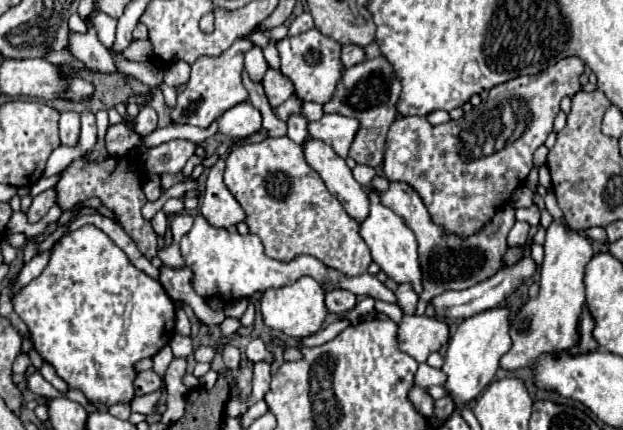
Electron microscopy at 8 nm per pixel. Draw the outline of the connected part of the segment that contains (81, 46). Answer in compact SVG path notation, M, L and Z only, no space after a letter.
M88 22L88 34L70 34L68 50L80 62L84 62L84 66L90 70L98 70L100 74L114 74L116 72L110 50L98 42L92 22Z

